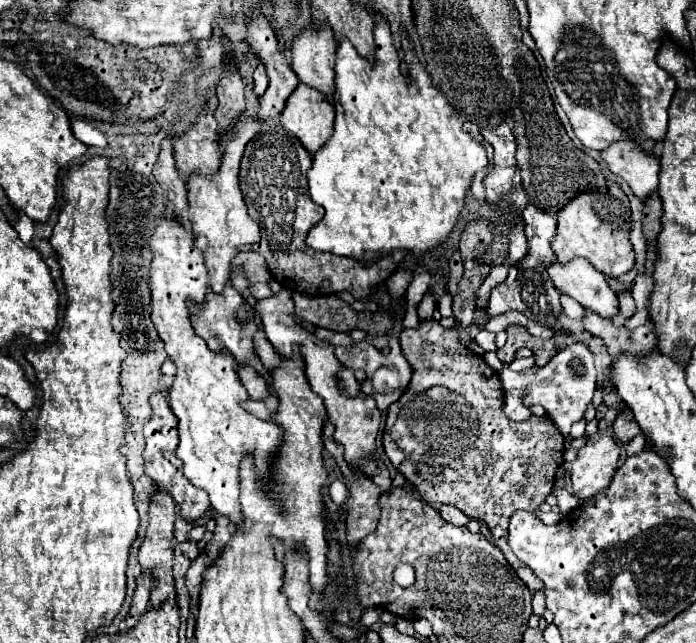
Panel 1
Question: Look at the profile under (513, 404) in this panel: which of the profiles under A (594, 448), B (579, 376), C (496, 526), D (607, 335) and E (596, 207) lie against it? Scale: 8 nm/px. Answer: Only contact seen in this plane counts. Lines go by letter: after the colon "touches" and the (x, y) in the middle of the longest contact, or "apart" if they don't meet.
A: apart
B: touches (520, 396)
C: touches (507, 416)
D: apart
E: apart

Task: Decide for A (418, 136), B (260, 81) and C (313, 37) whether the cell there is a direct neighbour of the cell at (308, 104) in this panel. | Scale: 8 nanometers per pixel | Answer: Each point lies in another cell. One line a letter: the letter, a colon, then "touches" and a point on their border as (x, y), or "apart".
A: touches (331, 134)
B: apart
C: touches (317, 90)

